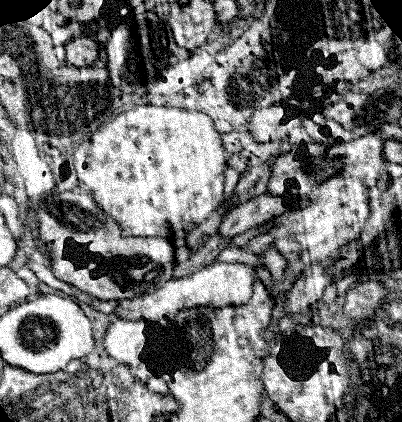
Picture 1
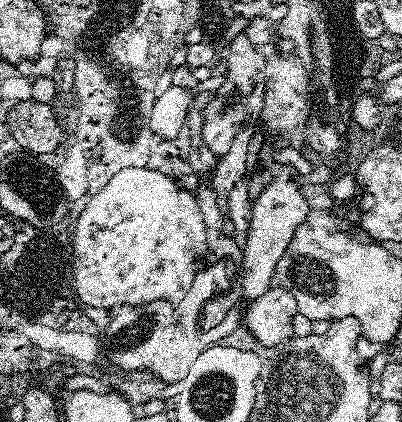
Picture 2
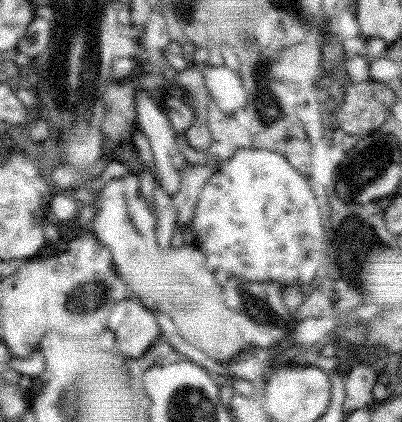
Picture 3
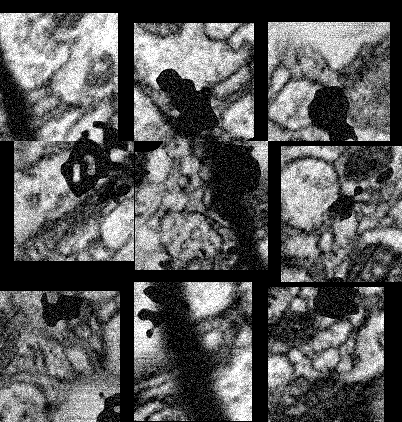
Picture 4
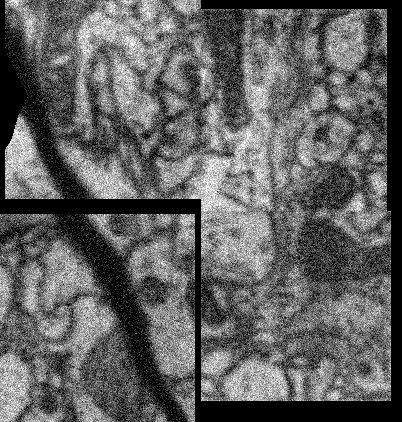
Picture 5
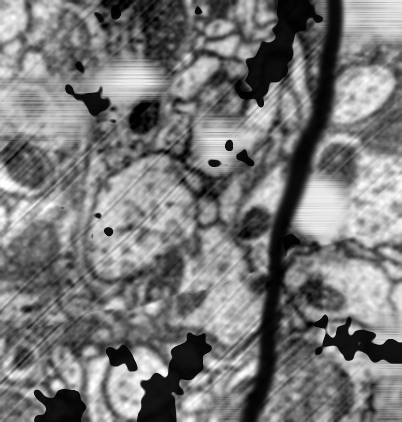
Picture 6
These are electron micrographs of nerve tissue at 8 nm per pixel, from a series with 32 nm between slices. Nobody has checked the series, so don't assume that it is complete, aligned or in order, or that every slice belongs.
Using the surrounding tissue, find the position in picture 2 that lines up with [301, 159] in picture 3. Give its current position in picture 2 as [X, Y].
[97, 177]

